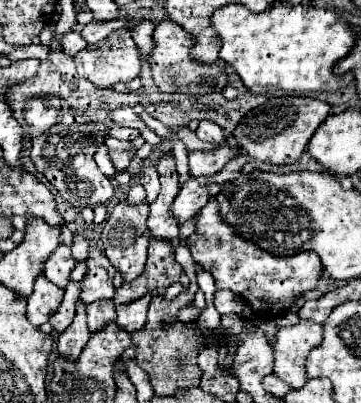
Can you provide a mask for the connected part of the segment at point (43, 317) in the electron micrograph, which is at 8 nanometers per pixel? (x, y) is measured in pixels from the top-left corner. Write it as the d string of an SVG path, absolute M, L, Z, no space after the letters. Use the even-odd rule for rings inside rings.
M39 275L35 281L35 289L27 299L27 319L35 327L41 327L49 321L51 313L59 309L59 301L63 301L63 289Z

